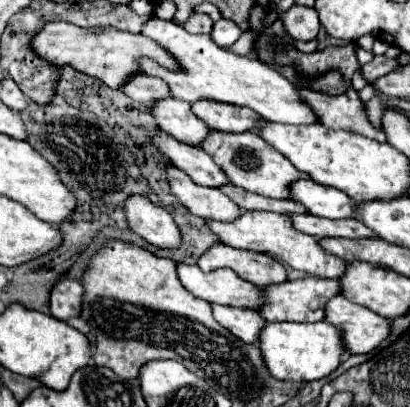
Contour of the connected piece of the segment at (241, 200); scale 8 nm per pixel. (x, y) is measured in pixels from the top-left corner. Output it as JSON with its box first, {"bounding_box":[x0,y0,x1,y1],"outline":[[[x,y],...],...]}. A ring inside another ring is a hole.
{"bounding_box":[220,185,308,215],"outline":[[[224,185],[224,187],[220,187],[220,191],[224,191],[238,207],[242,207],[246,211],[272,211],[272,213],[282,213],[282,215],[308,213],[306,207],[296,201],[290,201],[290,199],[280,201],[280,199],[262,197],[258,193],[250,193],[242,187],[236,187],[236,185]]]}

